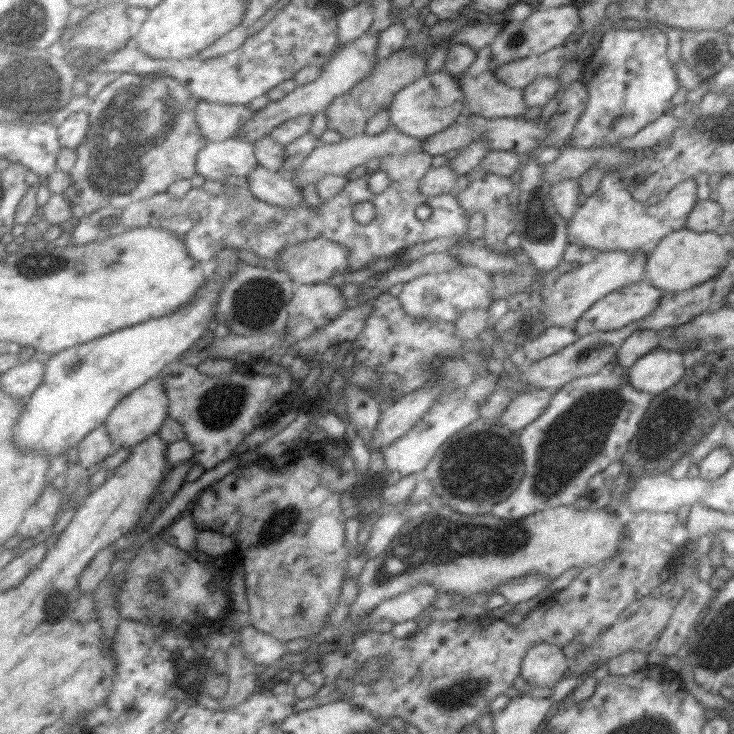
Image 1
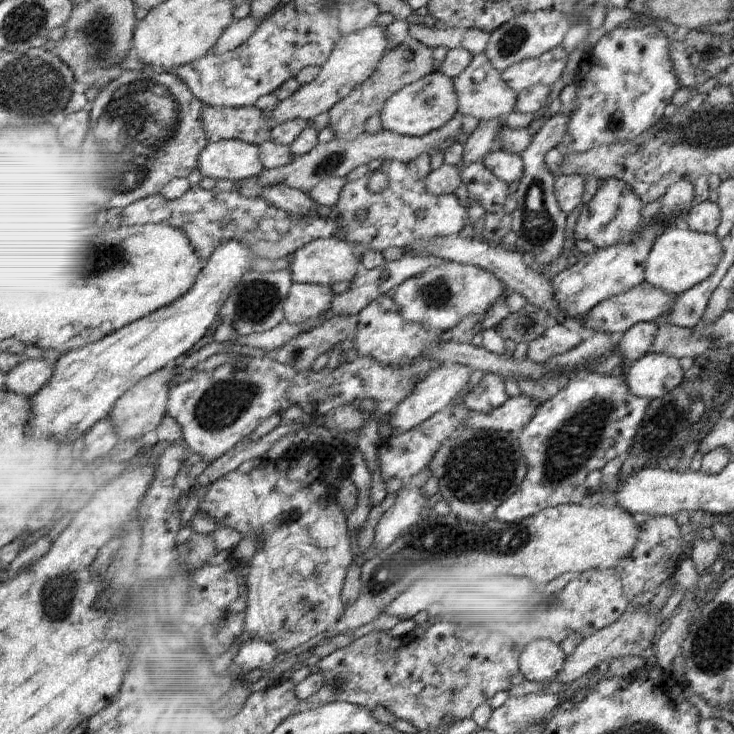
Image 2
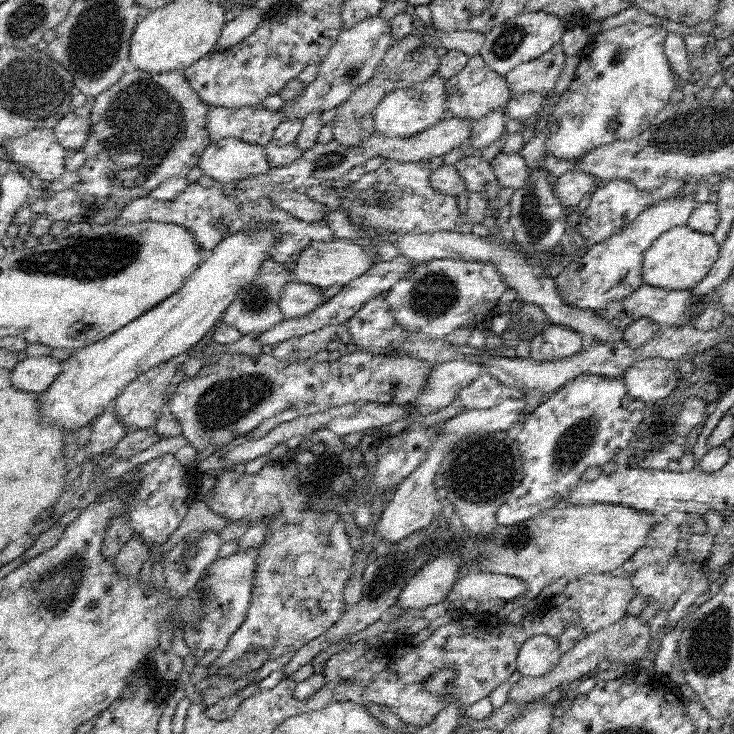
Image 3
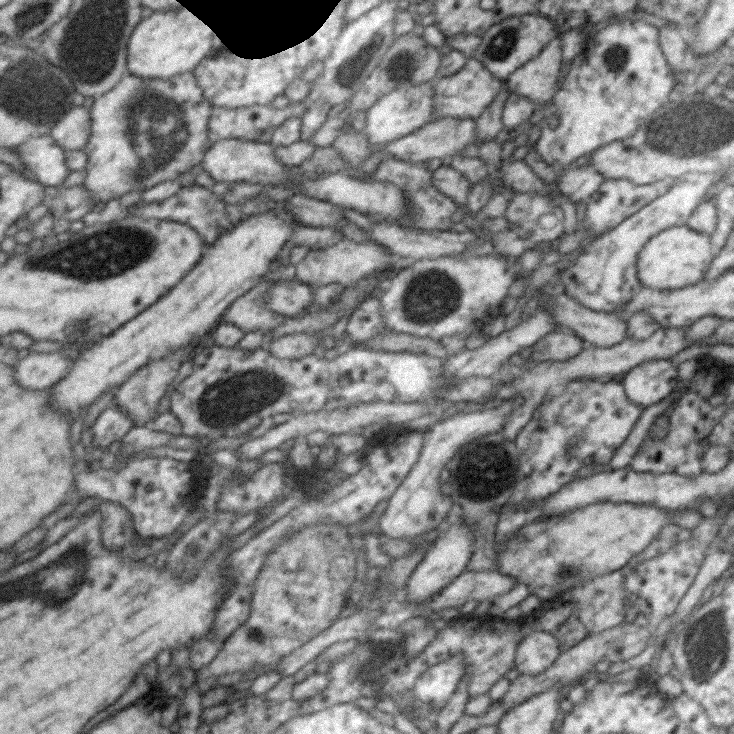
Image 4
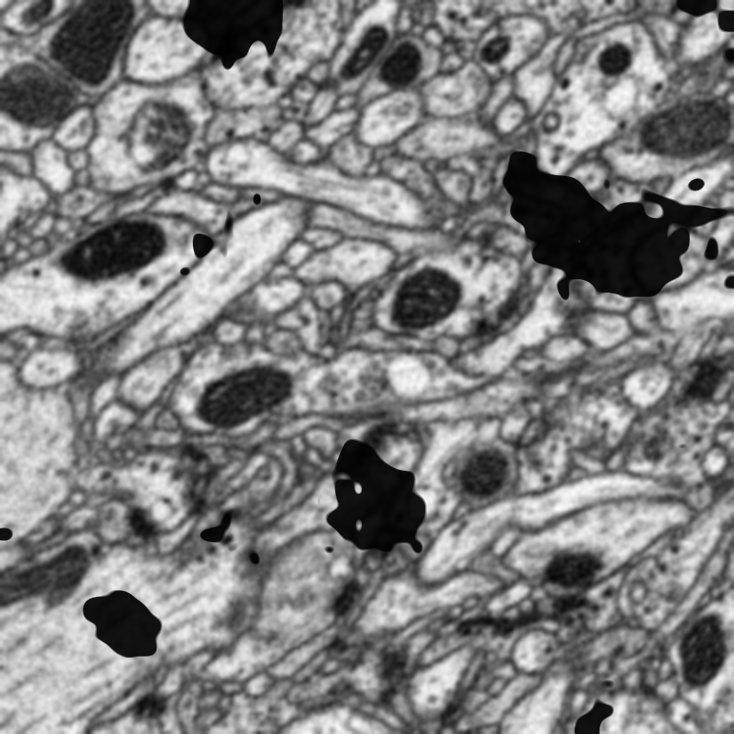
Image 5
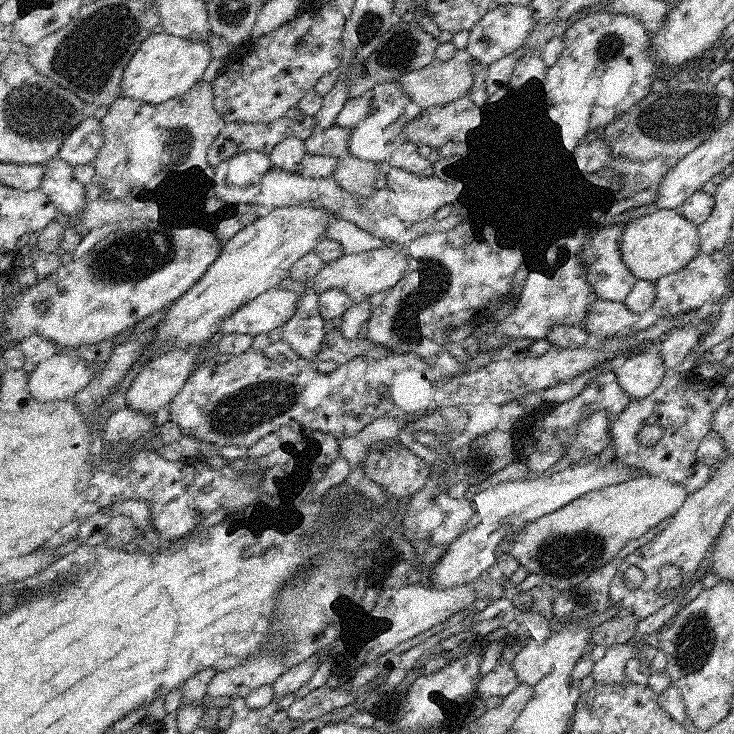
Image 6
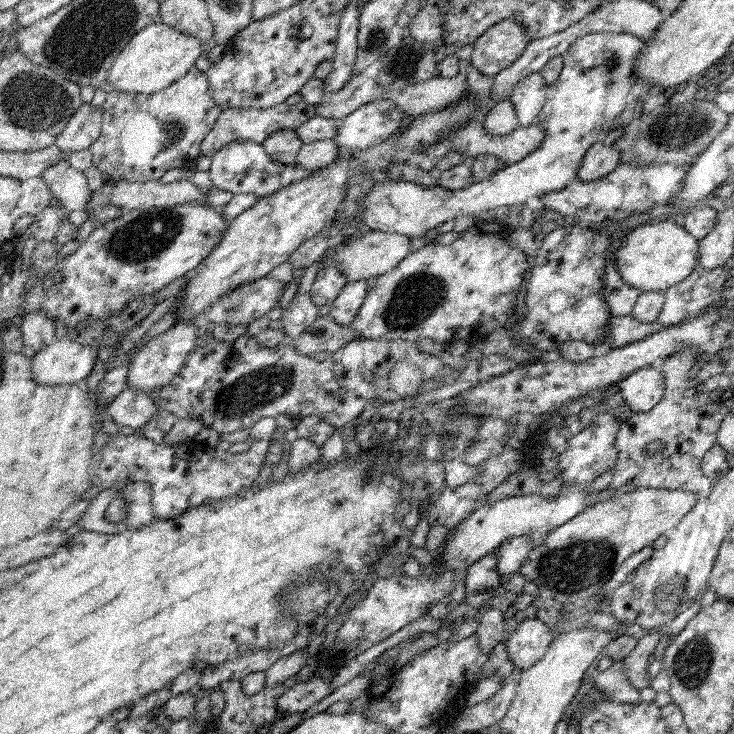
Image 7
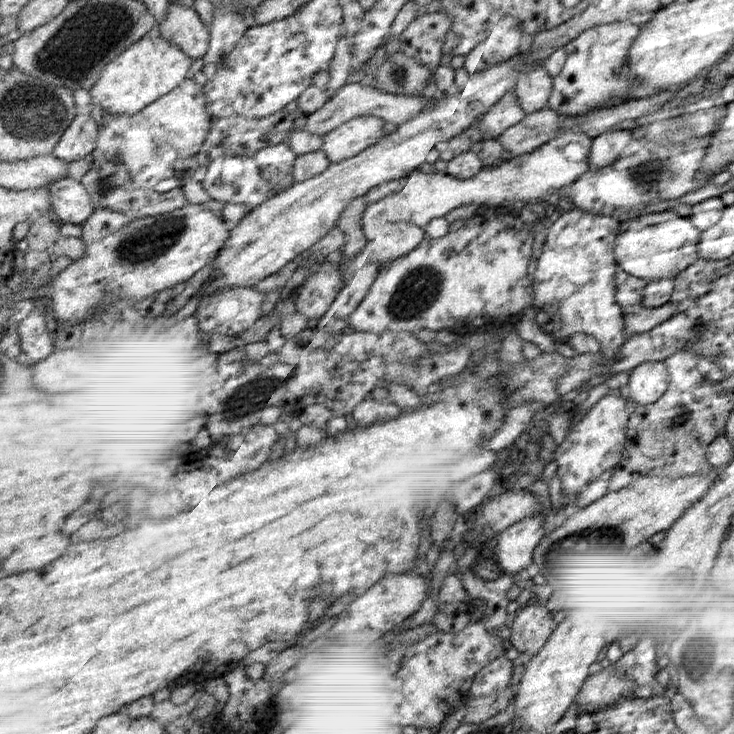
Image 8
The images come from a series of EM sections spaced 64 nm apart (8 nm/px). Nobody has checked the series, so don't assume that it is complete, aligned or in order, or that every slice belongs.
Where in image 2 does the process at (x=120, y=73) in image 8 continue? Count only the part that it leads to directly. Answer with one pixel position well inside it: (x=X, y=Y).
(x=185, y=29)

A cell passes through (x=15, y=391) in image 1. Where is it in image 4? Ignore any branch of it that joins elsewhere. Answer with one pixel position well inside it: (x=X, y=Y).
(x=40, y=372)

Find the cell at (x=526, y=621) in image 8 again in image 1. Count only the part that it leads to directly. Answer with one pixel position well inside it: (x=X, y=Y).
(x=544, y=667)

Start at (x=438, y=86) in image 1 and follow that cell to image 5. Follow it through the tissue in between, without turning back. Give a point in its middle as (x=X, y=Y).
(x=384, y=122)

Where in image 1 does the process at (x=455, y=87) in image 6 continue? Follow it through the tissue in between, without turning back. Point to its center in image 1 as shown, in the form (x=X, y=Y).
(x=487, y=97)

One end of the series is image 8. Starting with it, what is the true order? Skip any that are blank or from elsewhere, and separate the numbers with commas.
8, 7, 6, 5, 4, 3, 2, 1

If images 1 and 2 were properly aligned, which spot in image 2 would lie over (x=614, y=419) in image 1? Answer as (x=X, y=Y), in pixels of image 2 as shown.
(x=614, y=419)

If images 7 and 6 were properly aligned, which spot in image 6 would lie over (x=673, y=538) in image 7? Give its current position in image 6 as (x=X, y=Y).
(x=669, y=525)

